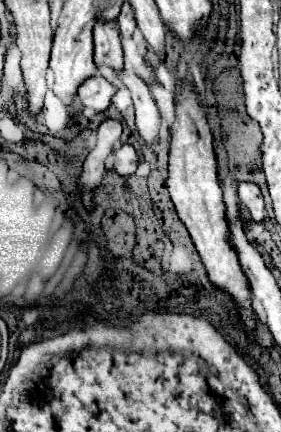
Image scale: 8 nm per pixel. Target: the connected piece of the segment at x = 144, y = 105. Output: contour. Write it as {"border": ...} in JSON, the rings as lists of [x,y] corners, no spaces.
{"border":[[[120,71],[120,73],[116,73],[116,77],[132,93],[132,101],[134,101],[134,107],[136,107],[136,125],[138,125],[140,135],[144,137],[144,141],[148,145],[156,143],[158,137],[160,137],[162,119],[160,119],[160,113],[156,109],[156,103],[152,99],[150,91],[148,91],[148,85],[130,71]]]}

